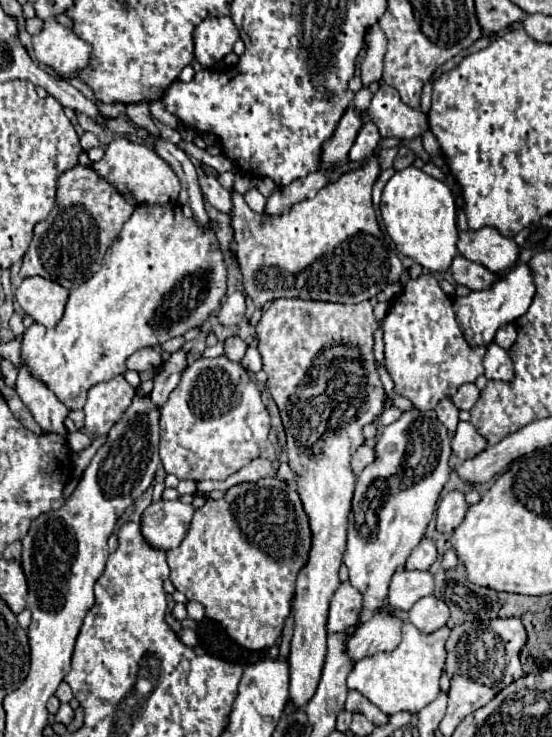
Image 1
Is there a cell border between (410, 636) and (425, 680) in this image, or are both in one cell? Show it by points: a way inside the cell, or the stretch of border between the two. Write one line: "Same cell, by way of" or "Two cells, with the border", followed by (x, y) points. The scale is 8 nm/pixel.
Same cell, by way of (428, 657)

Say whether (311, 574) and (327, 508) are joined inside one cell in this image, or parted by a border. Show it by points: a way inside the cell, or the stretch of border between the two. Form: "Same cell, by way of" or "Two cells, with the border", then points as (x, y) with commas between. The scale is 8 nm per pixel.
Same cell, by way of (322, 535)

